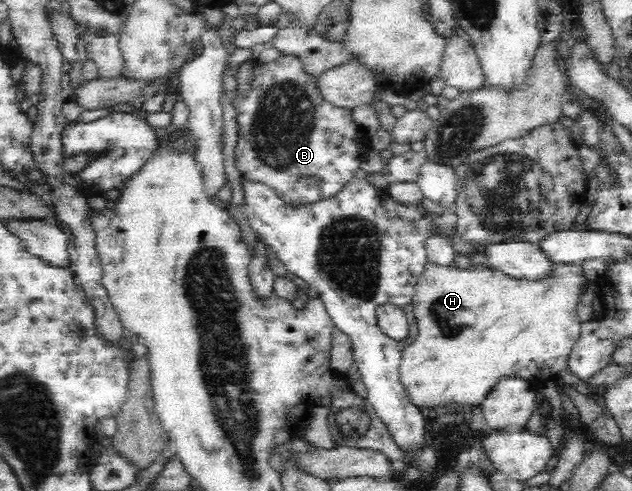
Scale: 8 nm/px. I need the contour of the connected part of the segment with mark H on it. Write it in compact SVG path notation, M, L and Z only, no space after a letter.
M432 262L425 264L426 270L415 287L415 296L411 300L416 324L412 327L412 338L403 345L402 363L400 374L402 383L412 399L412 403L423 411L431 410L437 406L445 406L451 403L478 406L490 389L498 382L502 375L518 375L532 383L532 386L540 387L547 381L557 382L560 380L560 372L567 369L568 356L573 352L581 334L581 322L579 321L578 300L588 289L589 279L586 277L584 267L577 263L552 263L550 272L546 278L540 279L518 279L512 278L504 272L493 269L486 263L473 263L468 268L455 266L437 265Z

